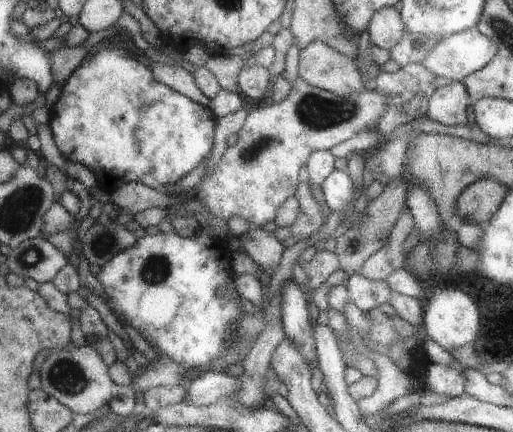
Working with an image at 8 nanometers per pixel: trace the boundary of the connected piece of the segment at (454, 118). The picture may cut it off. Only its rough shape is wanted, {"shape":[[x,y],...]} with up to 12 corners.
{"shape":[[455,81],[430,96],[426,116],[443,125],[468,125],[472,104]]}

